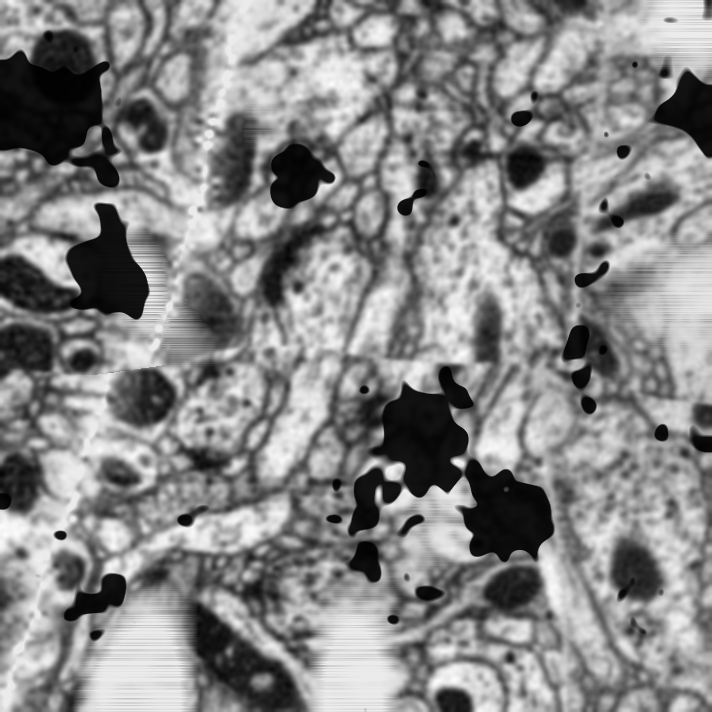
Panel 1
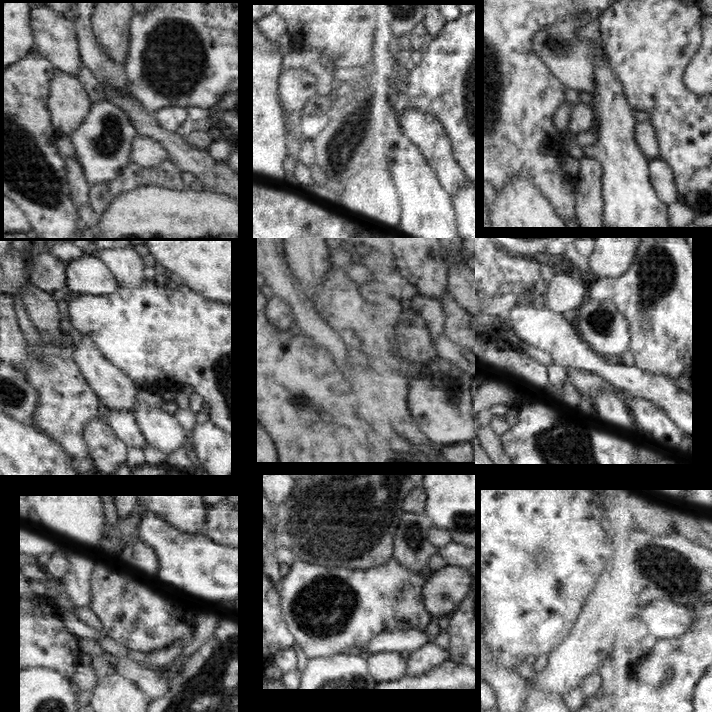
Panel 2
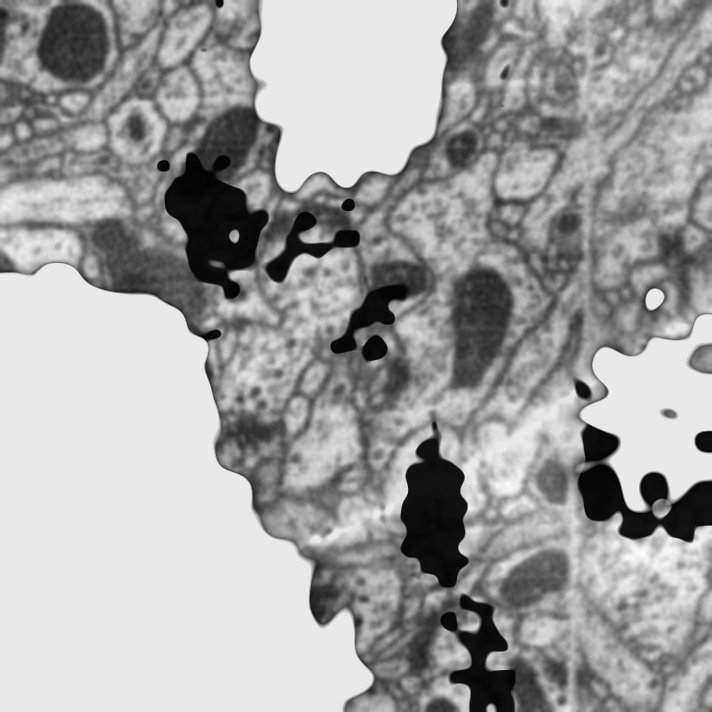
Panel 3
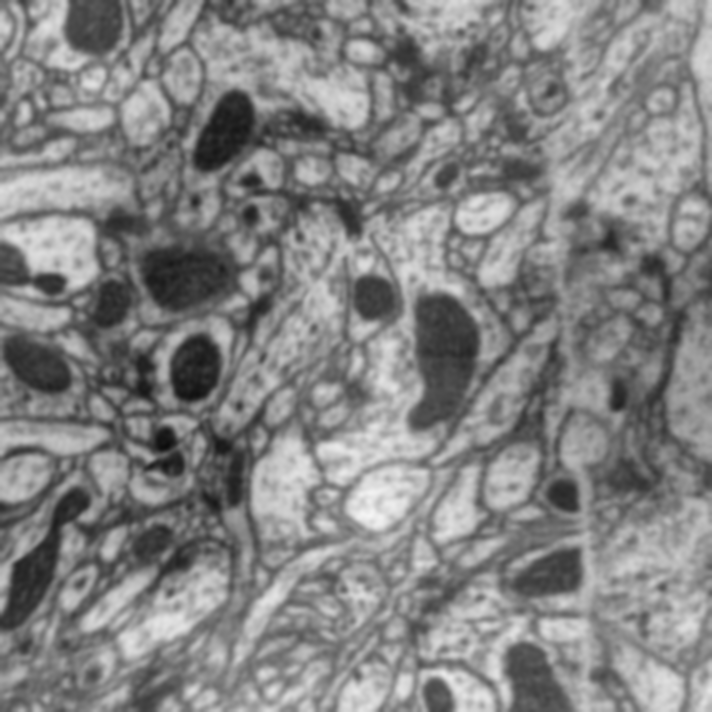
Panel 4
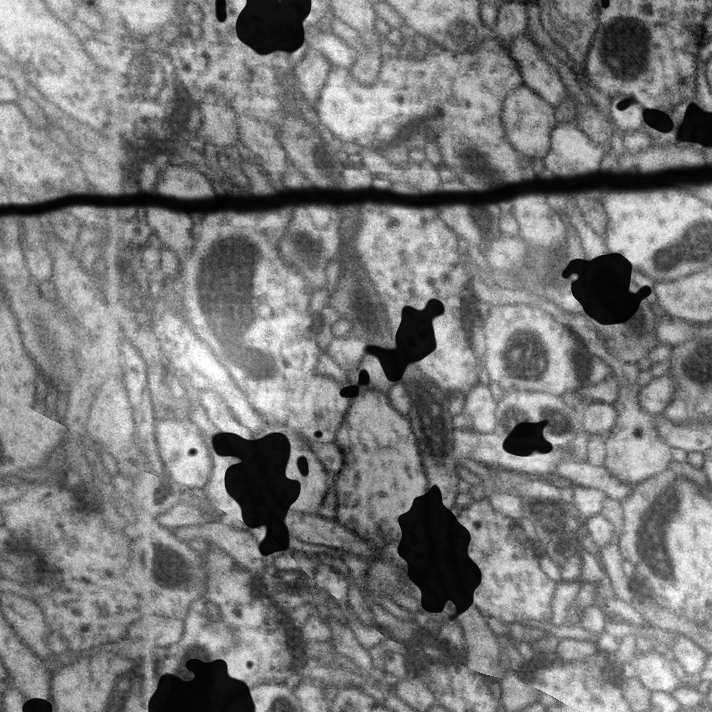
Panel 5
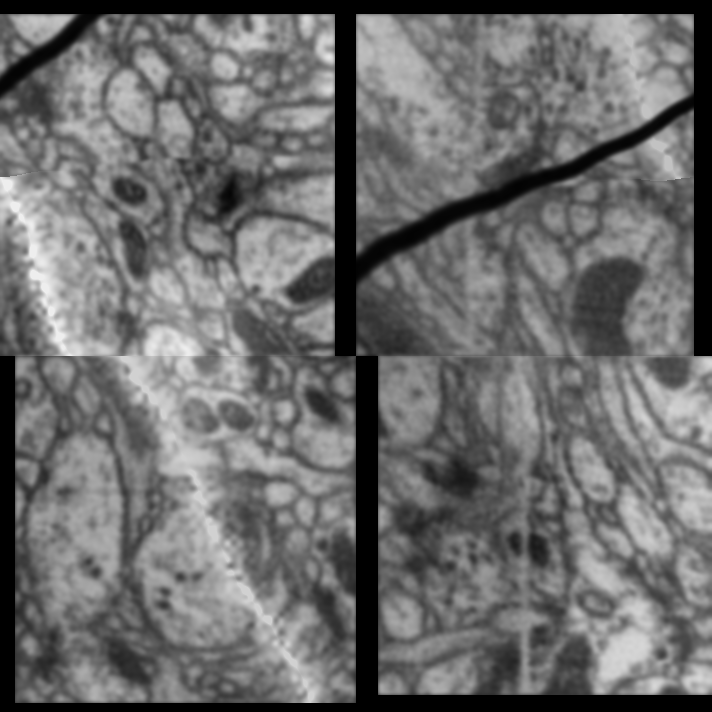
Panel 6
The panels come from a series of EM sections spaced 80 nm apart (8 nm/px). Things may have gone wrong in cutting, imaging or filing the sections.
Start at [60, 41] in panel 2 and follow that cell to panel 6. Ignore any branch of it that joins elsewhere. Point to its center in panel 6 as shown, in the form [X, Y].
[158, 69]

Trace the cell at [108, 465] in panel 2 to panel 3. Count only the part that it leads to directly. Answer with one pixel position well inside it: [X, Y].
[375, 187]

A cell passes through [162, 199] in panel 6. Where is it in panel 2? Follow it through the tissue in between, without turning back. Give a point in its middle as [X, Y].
[221, 455]

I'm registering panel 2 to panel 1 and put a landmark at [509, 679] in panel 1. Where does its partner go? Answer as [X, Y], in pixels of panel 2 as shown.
[688, 674]

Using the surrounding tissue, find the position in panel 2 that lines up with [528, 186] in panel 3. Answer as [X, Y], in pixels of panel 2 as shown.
[442, 427]

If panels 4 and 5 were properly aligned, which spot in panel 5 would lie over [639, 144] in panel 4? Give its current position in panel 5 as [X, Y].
[31, 129]

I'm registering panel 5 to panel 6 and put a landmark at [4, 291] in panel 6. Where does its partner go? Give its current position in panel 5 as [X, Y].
[333, 262]

